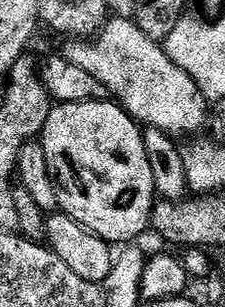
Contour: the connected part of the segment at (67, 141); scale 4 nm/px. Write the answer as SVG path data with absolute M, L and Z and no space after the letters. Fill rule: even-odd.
M111 99L57 103L48 116L42 143L60 203L59 211L75 218L76 200L80 200L80 196L76 196L76 184L80 184L80 176L84 176L84 180L112 180L112 184L96 184L96 188L104 188L104 196L112 200L112 208L116 208L116 200L128 200L128 204L132 204L128 216L144 216L140 208L144 208L144 200L148 200L148 188L155 188L154 174L141 125L126 109ZM64 180L68 180L68 188L64 188ZM124 188L128 188L128 196L124 196Z

